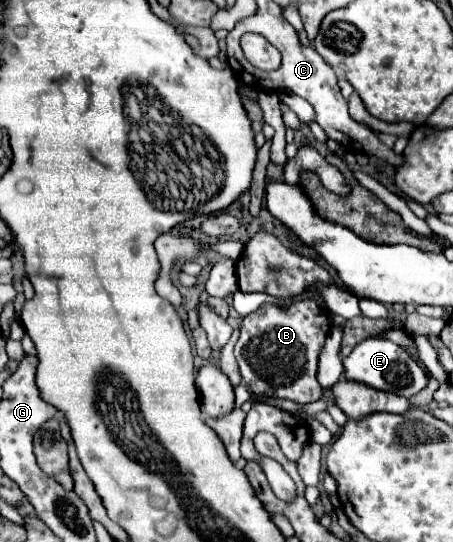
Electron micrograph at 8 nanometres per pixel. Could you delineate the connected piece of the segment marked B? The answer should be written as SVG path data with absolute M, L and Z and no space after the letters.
M312 299L292 303L288 311L264 303L260 309L246 315L240 327L240 339L234 347L244 385L254 395L290 399L300 405L318 401L322 397L322 387L316 381L318 355L330 331L330 319L326 315L328 313L322 307L316 307Z

